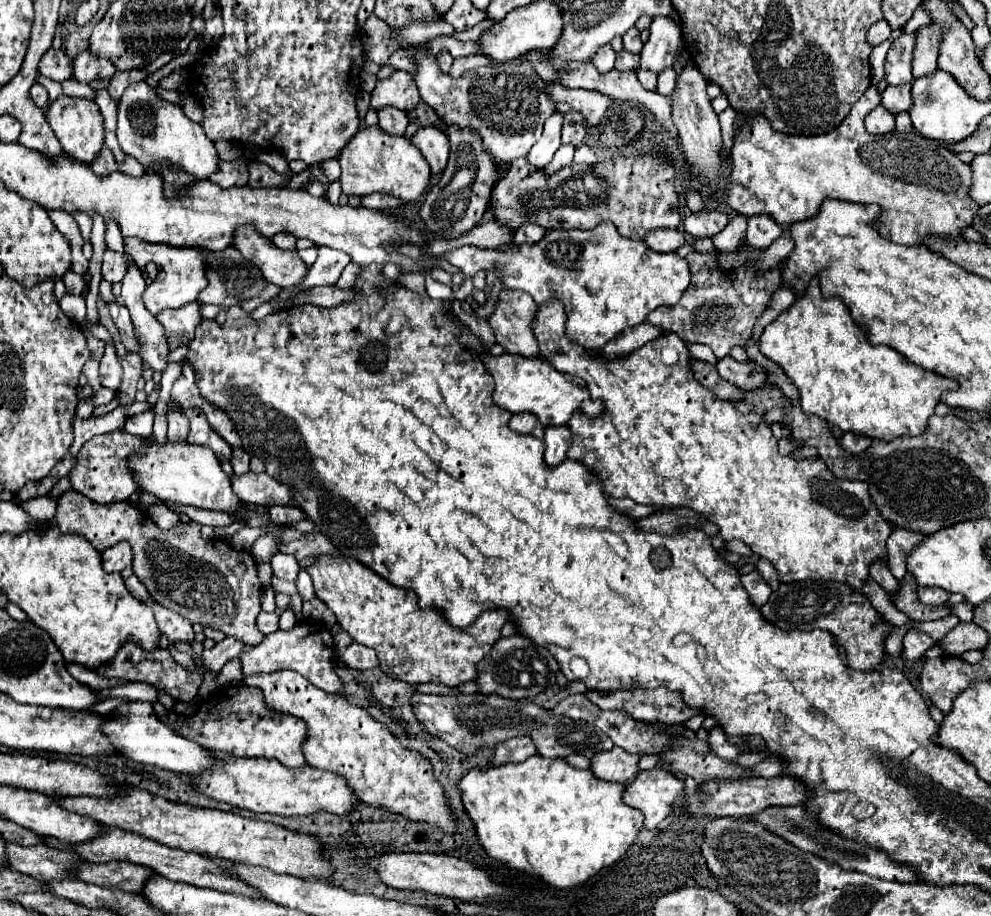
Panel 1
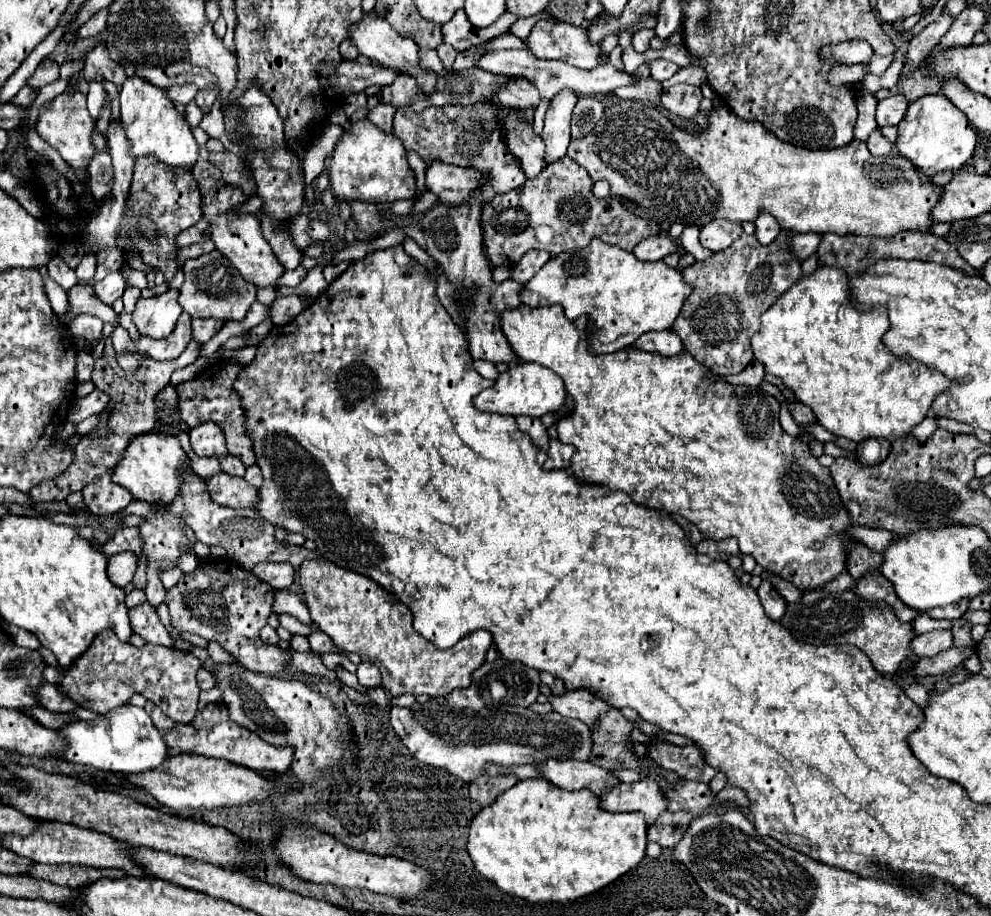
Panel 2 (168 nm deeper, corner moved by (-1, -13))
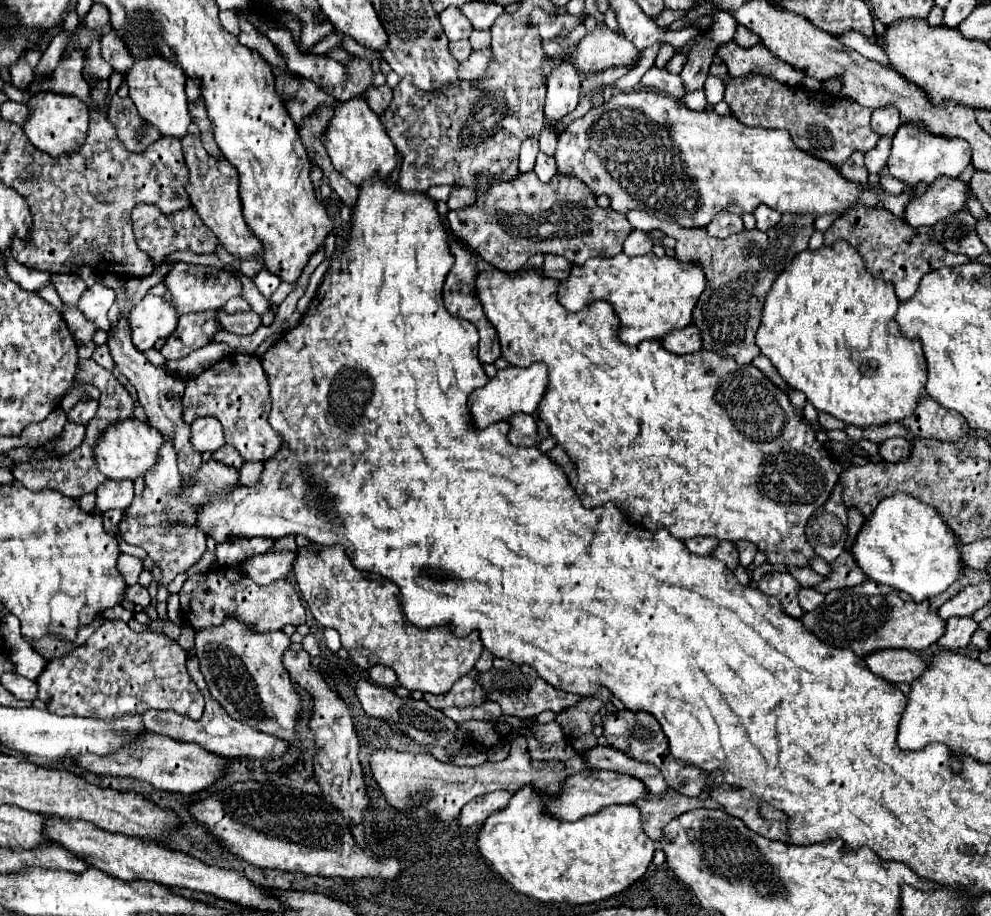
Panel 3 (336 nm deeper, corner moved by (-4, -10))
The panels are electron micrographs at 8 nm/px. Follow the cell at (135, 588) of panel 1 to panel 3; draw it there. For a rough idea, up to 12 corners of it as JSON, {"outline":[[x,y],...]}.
{"outline":[[140,584],[126,588],[126,598],[138,608],[150,604],[150,594]]}

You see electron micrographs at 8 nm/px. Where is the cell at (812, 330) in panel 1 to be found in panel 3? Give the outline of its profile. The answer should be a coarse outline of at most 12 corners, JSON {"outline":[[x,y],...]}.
{"outline":[[844,240],[766,294],[756,344],[818,412],[898,422],[926,360]]}

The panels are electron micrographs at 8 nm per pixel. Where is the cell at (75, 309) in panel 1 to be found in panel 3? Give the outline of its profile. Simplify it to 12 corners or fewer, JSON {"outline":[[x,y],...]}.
{"outline":[[4,258],[8,274],[24,290],[50,284],[50,274],[26,268]]}

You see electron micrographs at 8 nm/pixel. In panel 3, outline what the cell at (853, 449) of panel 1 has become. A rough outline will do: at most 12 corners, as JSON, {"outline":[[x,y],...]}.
{"outline":[[890,438],[880,444],[886,462],[906,462],[912,444],[906,438]]}

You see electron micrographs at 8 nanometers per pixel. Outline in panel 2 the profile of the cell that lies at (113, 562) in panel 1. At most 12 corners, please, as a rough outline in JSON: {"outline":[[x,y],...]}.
{"outline":[[121,551],[109,557],[107,575],[117,587],[131,583],[137,555]]}

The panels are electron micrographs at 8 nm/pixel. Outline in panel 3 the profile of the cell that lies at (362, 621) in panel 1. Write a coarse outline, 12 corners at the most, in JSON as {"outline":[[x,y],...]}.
{"outline":[[298,548],[312,616],[362,670],[446,694],[482,654],[478,632],[416,628],[398,586],[344,548]]}

